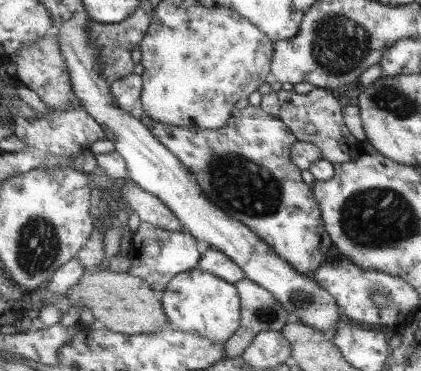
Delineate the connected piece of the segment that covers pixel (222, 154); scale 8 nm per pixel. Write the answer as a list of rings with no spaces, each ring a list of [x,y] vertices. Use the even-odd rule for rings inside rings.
[[[248,105],[241,110],[235,108],[233,117],[226,127],[217,130],[178,127],[156,121],[143,112],[140,118],[148,125],[153,135],[164,143],[197,177],[204,192],[229,215],[240,219],[241,223],[252,228],[297,271],[312,275],[324,265],[328,253],[334,245],[325,229],[324,219],[312,186],[301,177],[301,168],[292,158],[292,147],[297,143],[279,116],[267,113],[261,106]]]

